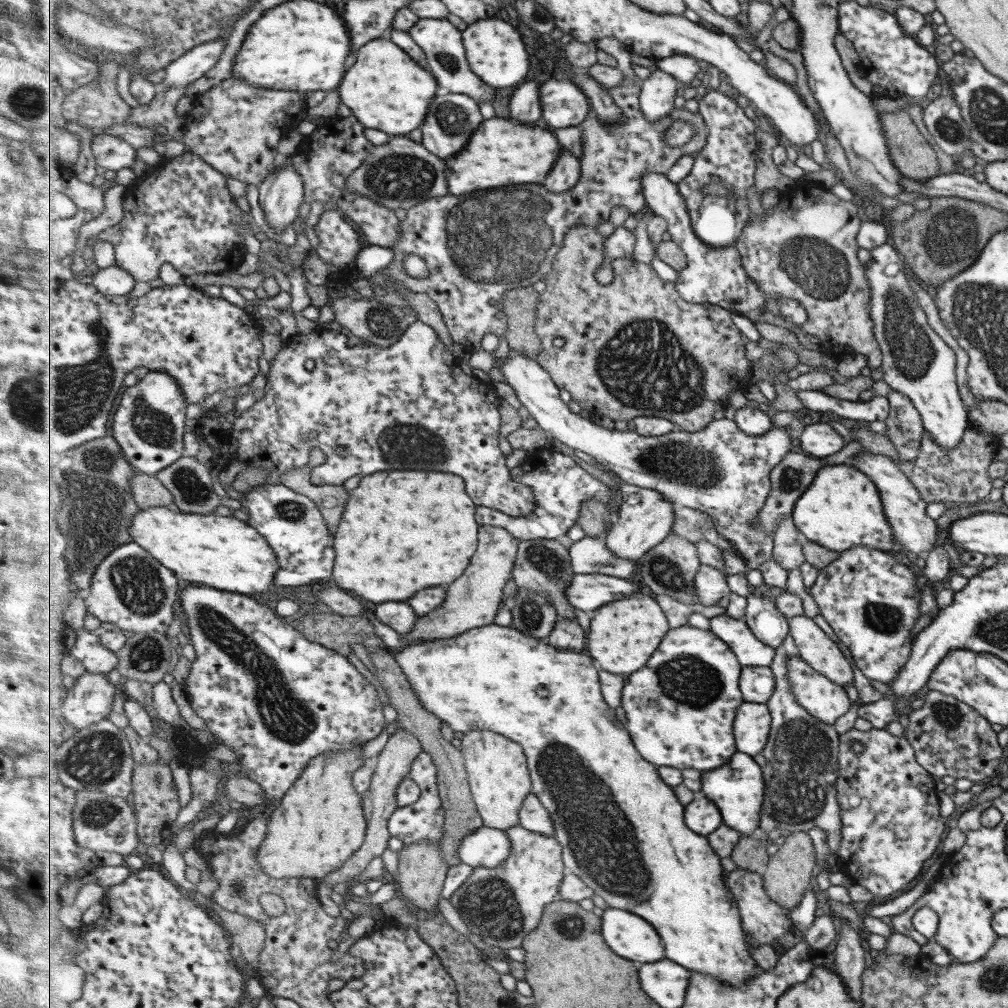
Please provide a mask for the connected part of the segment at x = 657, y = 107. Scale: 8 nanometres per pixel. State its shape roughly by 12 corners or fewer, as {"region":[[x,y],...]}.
{"region":[[657,67],[643,80],[652,123],[673,112],[681,82]]}

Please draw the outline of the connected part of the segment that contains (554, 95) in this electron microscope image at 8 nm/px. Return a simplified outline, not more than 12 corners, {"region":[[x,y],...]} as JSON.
{"region":[[573,80],[542,82],[544,125],[579,127],[591,100]]}

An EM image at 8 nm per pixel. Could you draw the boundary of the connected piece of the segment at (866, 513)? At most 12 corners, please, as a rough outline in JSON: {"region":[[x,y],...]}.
{"region":[[815,472],[792,516],[806,541],[897,552],[875,485]]}

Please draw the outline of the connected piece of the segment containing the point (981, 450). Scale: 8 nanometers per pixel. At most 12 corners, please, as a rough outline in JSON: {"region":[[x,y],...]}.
{"region":[[970,424],[949,450],[923,431],[907,469],[927,503],[966,505],[992,488],[999,438]]}

